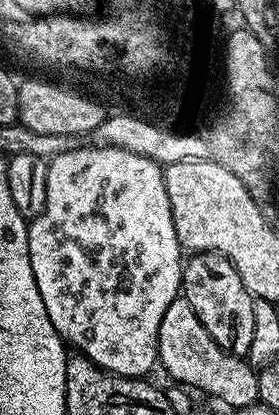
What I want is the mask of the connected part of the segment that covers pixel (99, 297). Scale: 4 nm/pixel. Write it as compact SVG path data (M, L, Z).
M83 143L78 149L62 151L50 158L46 164L44 207L39 214L30 218L27 226L29 263L33 263L33 279L37 283L37 291L41 291L41 303L45 303L45 311L49 315L56 333L72 350L89 358L106 373L115 373L119 377L146 378L147 372L153 367L156 368L159 360L161 319L165 319L165 311L177 300L183 288L185 261L182 256L179 258L181 246L177 239L177 231L173 227L169 193L165 191L164 166L151 158L146 158L145 155L134 154L133 151L123 150L121 147L98 143L91 143L91 145Z

